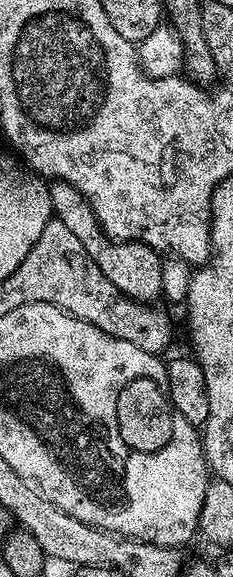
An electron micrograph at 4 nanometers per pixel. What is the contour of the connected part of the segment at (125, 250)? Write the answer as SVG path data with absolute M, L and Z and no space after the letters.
M53 182L49 184L49 193L53 203L53 214L56 220L63 222L79 242L83 242L83 250L87 250L89 257L103 270L107 282L111 282L123 294L138 302L153 302L162 295L163 286L163 256L151 246L142 244L140 240L110 240L105 231L99 226L91 206L75 190L75 186Z

